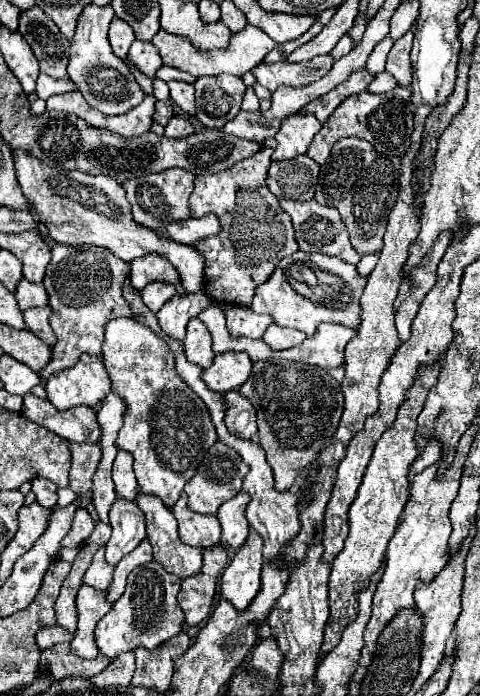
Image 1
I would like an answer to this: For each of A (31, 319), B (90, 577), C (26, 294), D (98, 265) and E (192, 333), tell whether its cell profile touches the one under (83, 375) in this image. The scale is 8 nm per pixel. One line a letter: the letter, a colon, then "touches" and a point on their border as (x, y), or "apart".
A: apart
B: apart
C: apart
D: touches (72, 365)
E: apart

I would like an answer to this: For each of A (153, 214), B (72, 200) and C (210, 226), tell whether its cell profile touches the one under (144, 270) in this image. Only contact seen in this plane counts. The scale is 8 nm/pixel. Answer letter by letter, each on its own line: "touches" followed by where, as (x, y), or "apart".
A: apart
B: touches (163, 257)
C: apart

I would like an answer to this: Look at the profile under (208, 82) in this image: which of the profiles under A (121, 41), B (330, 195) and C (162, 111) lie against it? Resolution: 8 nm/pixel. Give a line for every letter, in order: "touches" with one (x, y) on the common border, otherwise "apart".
A: apart
B: apart
C: apart

